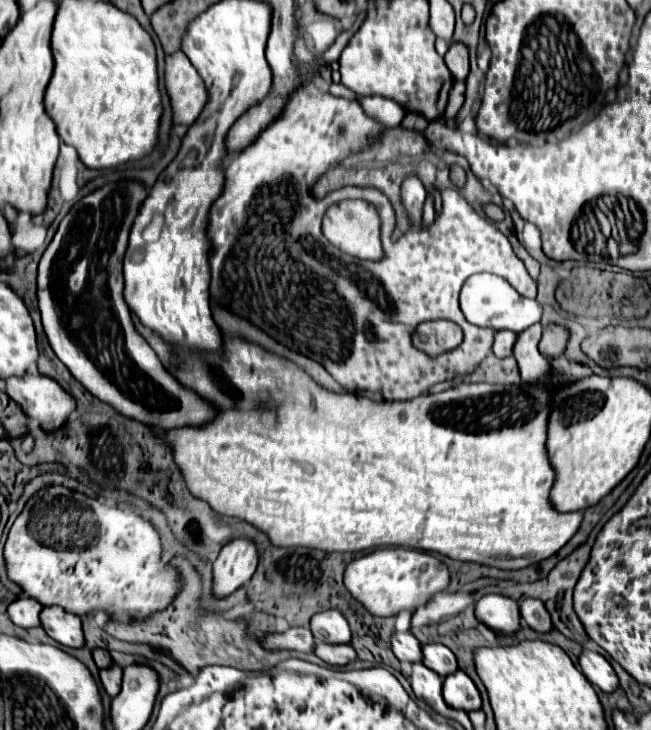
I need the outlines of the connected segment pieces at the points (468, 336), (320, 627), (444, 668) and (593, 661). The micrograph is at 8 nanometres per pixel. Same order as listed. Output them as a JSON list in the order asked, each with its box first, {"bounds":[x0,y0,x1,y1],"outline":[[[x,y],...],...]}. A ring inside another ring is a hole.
[{"bounds":[208,83,536,401],"outline":[[[308,83],[308,87],[304,87],[304,91],[296,91],[296,99],[288,103],[284,119],[276,119],[276,123],[271,123],[262,131],[254,143],[228,161],[228,167],[224,169],[224,189],[208,213],[212,301],[250,321],[290,351],[318,361],[346,391],[372,401],[396,401],[424,395],[428,387],[450,381],[452,375],[460,375],[460,379],[470,375],[492,351],[496,329],[474,327],[466,321],[458,305],[462,283],[472,273],[496,273],[504,277],[522,297],[536,297],[536,281],[528,275],[524,263],[520,263],[514,255],[508,237],[492,225],[490,219],[476,213],[458,189],[442,189],[440,215],[436,215],[430,227],[422,227],[424,185],[416,175],[408,175],[400,187],[400,199],[410,219],[410,227],[398,241],[390,241],[390,233],[394,229],[394,217],[390,217],[390,211],[378,213],[382,247],[386,251],[382,261],[364,263],[342,253],[324,237],[322,217],[326,209],[344,199],[364,199],[372,203],[372,187],[348,187],[344,191],[330,193],[324,199],[316,199],[312,187],[338,163],[374,145],[384,129],[388,127],[370,117],[360,103],[338,99],[316,89],[314,83]],[[434,319],[454,321],[464,331],[464,341],[454,351],[440,353],[436,357],[412,345],[412,331],[416,331],[420,323]]]},{"bounds":[310,609,352,643],"outline":[[[338,609],[316,613],[310,621],[312,635],[322,643],[350,643],[352,633],[346,617]]]},{"bounds":[422,643,458,677],"outline":[[[426,643],[426,645],[422,645],[422,653],[424,653],[422,663],[442,677],[446,677],[458,669],[454,653],[448,647],[444,647],[442,643]]]},{"bounds":[578,649,618,693],"outline":[[[584,649],[578,657],[578,663],[580,663],[582,673],[588,677],[588,681],[594,687],[600,687],[606,693],[612,693],[618,687],[618,677],[616,677],[612,665],[600,653]]]}]

